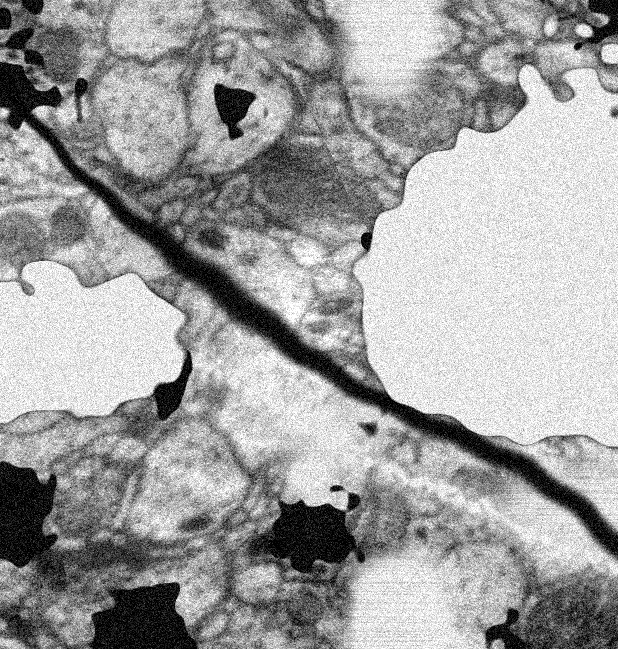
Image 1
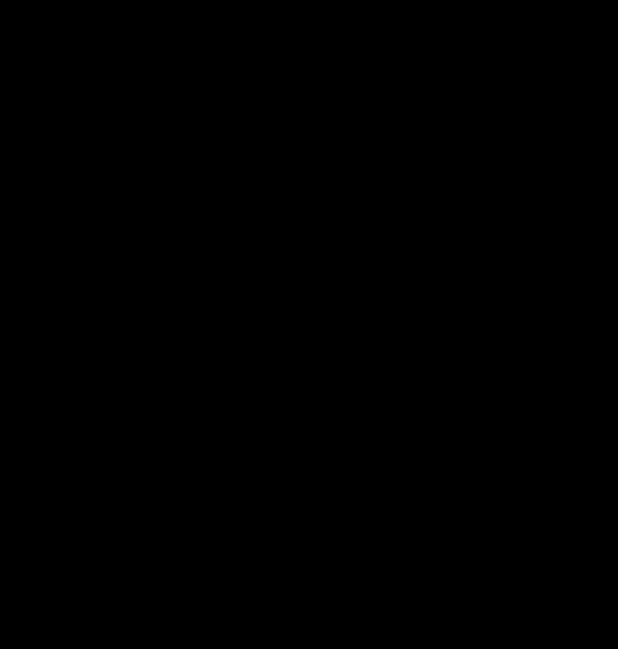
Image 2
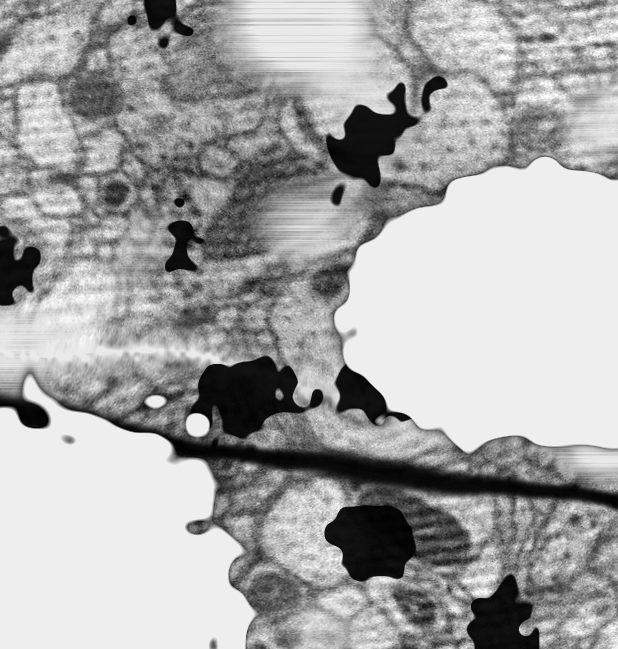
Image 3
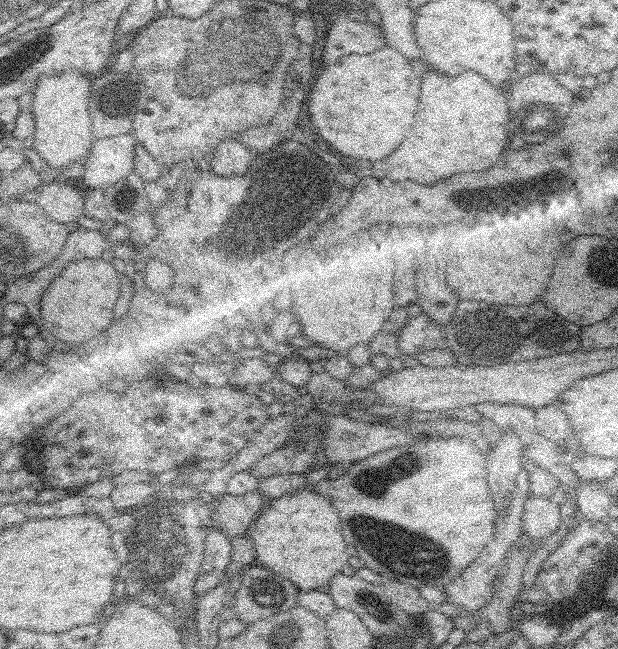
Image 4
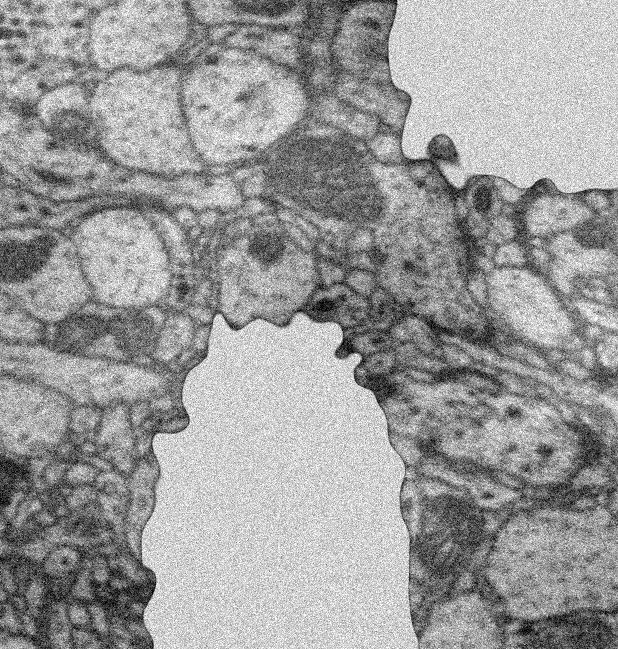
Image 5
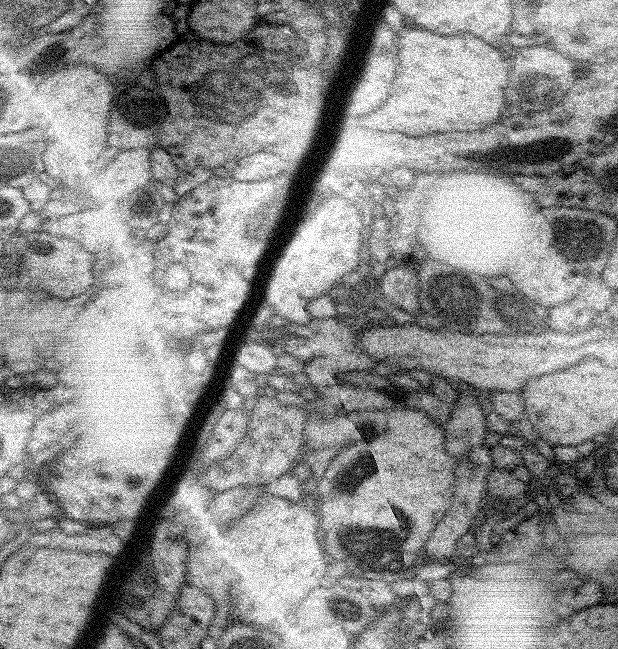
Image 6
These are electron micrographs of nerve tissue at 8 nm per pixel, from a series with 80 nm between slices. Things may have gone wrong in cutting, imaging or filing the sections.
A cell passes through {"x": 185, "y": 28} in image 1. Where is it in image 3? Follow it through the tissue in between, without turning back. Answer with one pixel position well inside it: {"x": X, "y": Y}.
{"x": 459, "y": 35}

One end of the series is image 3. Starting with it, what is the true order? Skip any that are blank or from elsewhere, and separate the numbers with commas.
3, 4, 6, 5, 1

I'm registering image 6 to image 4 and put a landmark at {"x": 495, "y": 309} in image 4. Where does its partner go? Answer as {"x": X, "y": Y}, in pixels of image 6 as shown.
{"x": 462, "y": 275}

